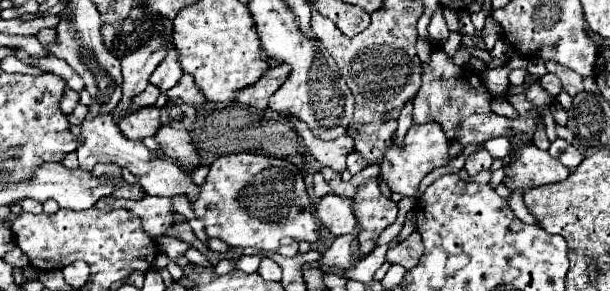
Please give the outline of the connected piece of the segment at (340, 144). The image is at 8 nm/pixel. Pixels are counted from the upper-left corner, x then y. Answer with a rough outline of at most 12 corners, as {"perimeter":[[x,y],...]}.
{"perimeter":[[285,115],[303,137],[305,147],[335,171],[345,169],[353,151],[349,135],[315,137],[305,121]]}

